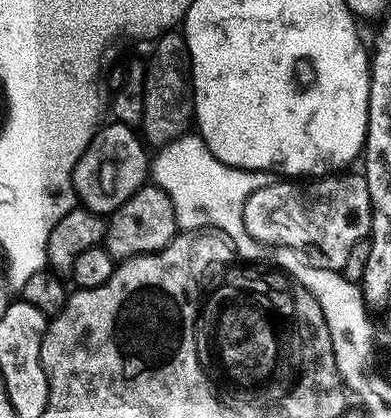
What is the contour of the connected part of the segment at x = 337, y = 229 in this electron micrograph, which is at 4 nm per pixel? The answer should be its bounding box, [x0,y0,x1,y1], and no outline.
[244,172,372,271]

